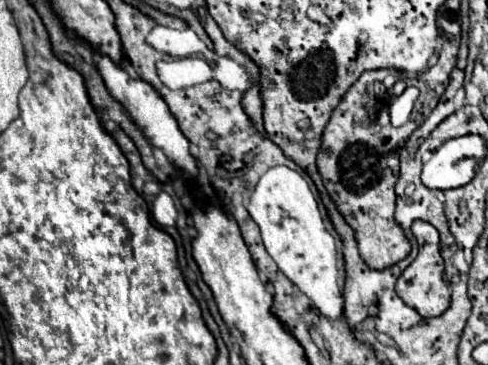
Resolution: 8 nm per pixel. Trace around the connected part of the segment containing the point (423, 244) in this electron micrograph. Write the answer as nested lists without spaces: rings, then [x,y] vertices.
[[[416,221],[416,225],[412,225],[412,233],[418,241],[418,257],[402,271],[402,275],[398,277],[396,283],[396,293],[400,295],[400,299],[414,307],[422,317],[436,317],[442,315],[448,305],[450,305],[450,287],[444,281],[444,259],[440,255],[440,237],[436,227],[432,227],[426,221]]]

